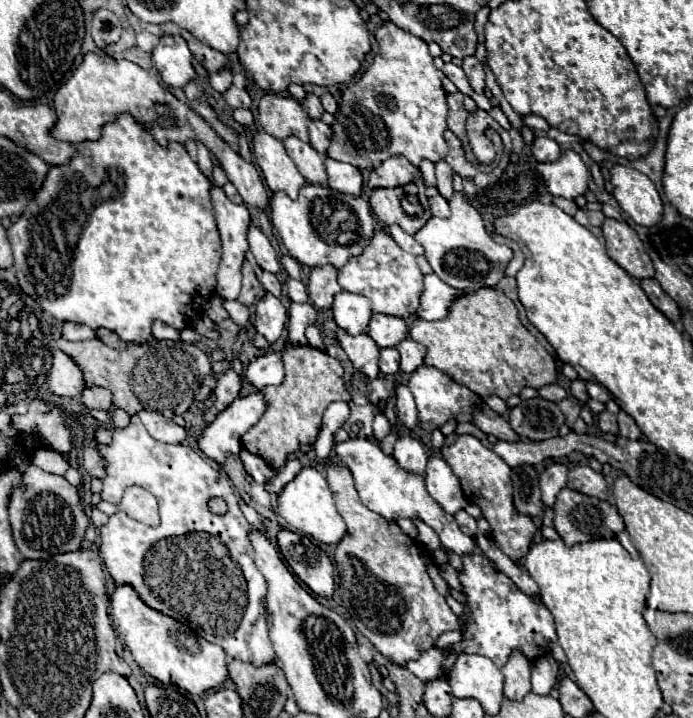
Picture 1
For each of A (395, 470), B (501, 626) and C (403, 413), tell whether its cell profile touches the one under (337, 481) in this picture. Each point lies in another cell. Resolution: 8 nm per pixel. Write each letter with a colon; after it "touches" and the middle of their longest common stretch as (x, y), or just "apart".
A: touches (360, 498)
B: touches (419, 655)
C: apart

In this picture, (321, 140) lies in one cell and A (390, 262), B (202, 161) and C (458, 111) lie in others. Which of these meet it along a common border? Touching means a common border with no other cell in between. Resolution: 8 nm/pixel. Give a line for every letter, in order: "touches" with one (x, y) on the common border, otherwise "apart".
A: apart
B: apart
C: apart

